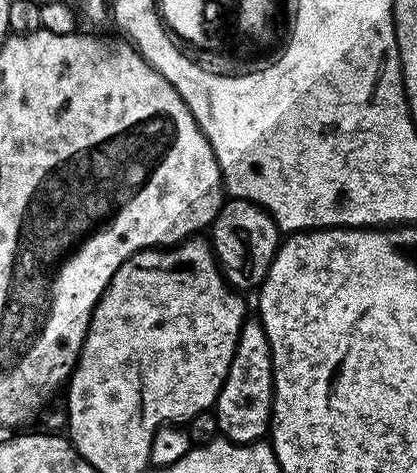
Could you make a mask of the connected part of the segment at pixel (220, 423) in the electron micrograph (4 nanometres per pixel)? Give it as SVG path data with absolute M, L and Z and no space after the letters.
M249 320L241 327L237 351L229 365L225 383L217 393L215 415L218 431L238 444L262 441L270 433L273 412L273 353L260 321Z

